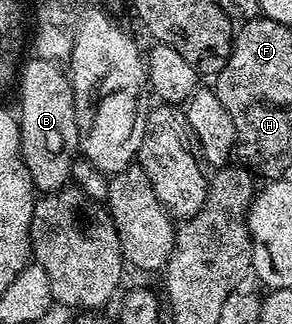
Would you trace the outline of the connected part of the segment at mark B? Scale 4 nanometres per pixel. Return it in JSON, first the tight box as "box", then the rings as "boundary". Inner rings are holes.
{"box":[20,58,78,194],"boundary":[[[33,58],[21,65],[20,89],[22,88],[22,116],[20,115],[20,146],[22,147],[22,161],[32,178],[35,189],[39,193],[49,194],[67,187],[71,179],[70,165],[76,157],[78,143],[78,115],[74,105],[74,88],[70,85],[69,75],[57,68],[55,61],[50,58]]]}

